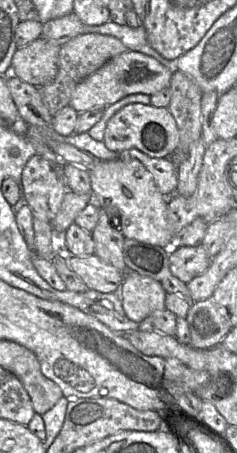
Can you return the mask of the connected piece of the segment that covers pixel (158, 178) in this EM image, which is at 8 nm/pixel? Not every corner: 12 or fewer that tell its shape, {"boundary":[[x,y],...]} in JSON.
{"boundary":[[136,148],[119,157],[138,159],[166,197],[176,193],[177,167],[169,157],[153,158]]}

